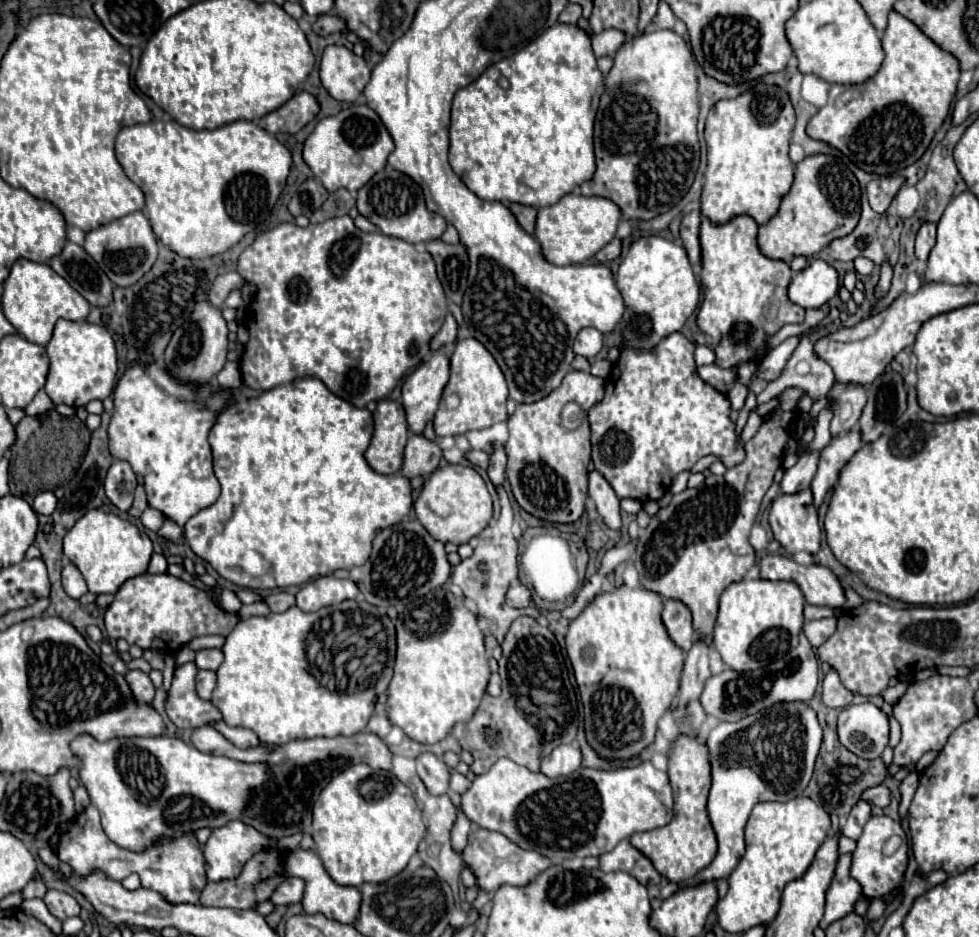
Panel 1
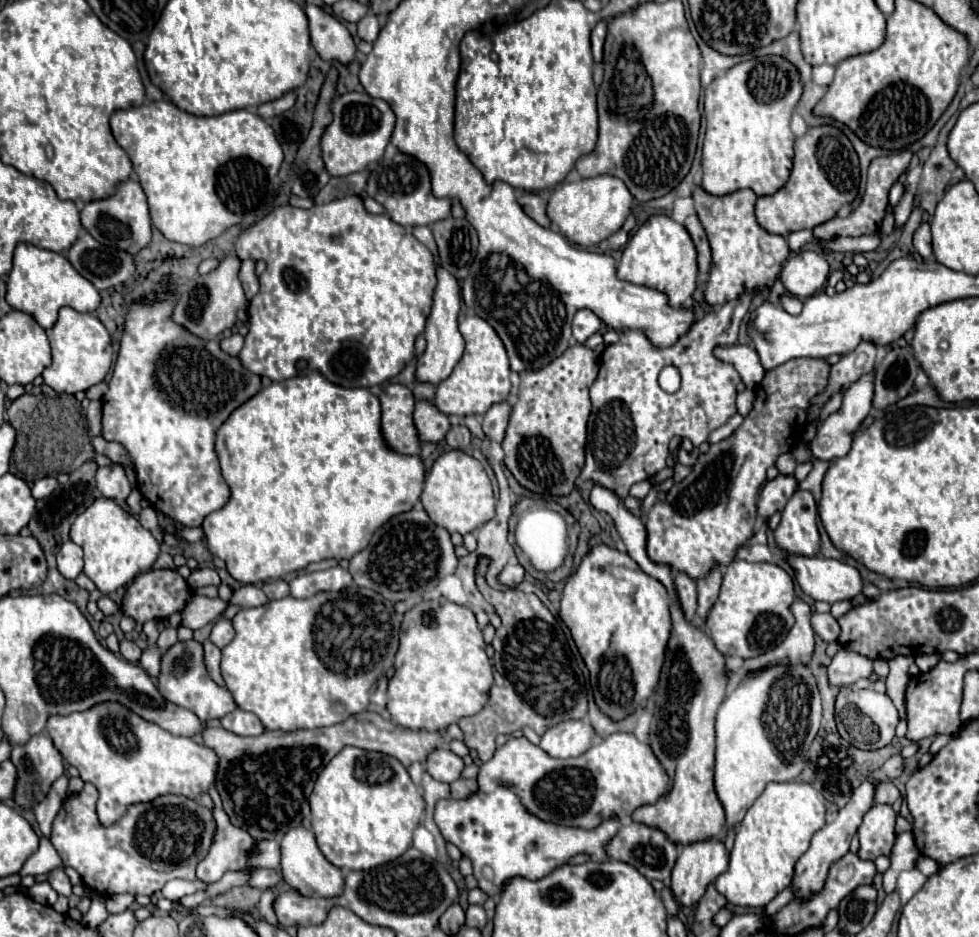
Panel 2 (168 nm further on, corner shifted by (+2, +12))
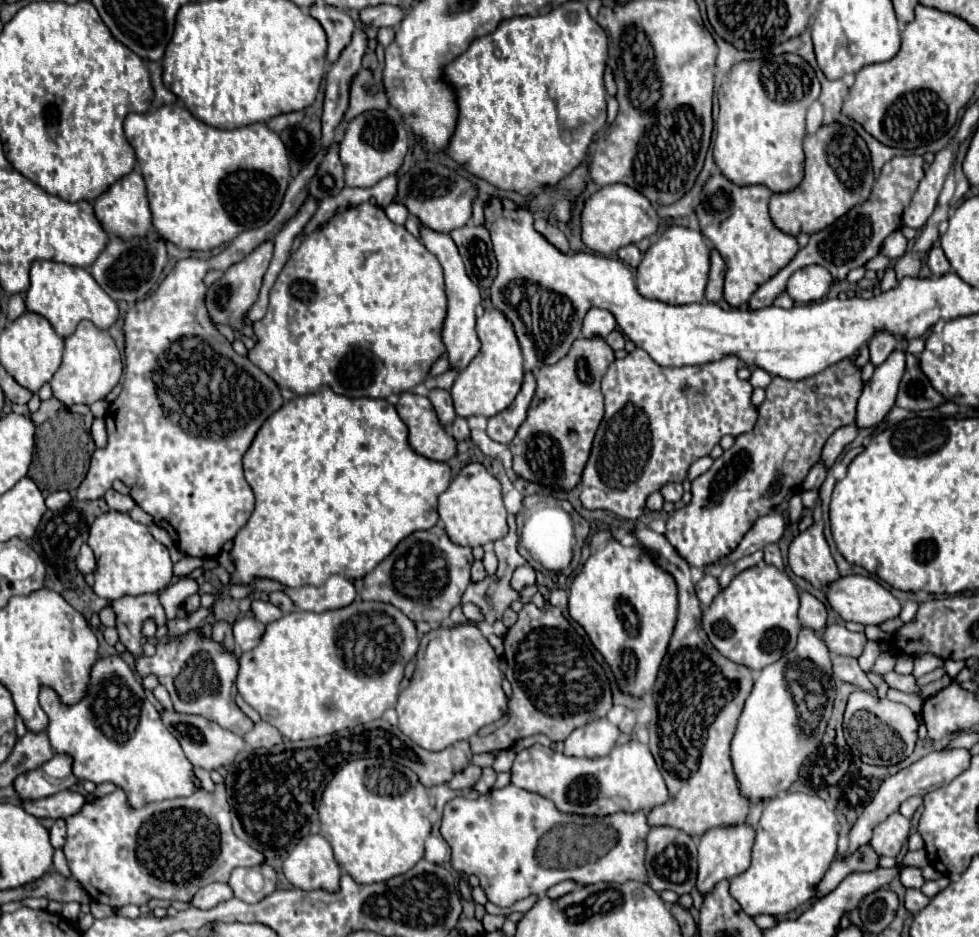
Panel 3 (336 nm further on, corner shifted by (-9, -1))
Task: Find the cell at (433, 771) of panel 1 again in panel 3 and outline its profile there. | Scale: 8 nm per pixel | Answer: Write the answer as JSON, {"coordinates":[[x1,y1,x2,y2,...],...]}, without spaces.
{"coordinates":[[469,764,469,766,465,766,461,772,457,772,457,774,453,776,453,780,447,782,447,786,453,788,453,790,467,790,467,788,473,788,473,786,477,784,479,776,481,776,481,768]]}

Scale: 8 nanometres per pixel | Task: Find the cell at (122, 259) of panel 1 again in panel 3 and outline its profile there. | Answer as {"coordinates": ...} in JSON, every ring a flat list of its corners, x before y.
{"coordinates":[[133,170,129,176,115,182,105,194,101,194,93,202,93,210,95,210,95,216,99,218,103,230,107,232,109,238,133,240,137,236,147,236,149,230,153,228,153,216,151,216,151,208,147,202,145,182,137,170]]}

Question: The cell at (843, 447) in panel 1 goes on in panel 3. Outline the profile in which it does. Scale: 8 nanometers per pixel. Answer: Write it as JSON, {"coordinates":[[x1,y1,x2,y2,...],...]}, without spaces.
{"coordinates":[[893,352,881,366,875,368,873,378,865,384,857,404,857,428,877,426,895,404,897,386,905,370,905,354]]}

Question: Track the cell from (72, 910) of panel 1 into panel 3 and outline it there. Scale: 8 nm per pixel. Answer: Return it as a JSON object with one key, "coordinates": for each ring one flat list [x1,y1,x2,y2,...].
{"coordinates":[[55,850,55,856,53,856,53,866,57,868,57,872,61,872,61,876,65,878,73,878,71,872,69,872,69,866,67,866,67,860,63,856,63,850]]}

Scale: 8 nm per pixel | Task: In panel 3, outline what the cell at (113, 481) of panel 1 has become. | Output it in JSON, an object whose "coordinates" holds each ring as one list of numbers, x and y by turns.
{"coordinates":[[109,490,105,494,105,502,109,504,111,510,117,510,117,512,129,512,135,506,135,502,129,494,119,494,117,490]]}

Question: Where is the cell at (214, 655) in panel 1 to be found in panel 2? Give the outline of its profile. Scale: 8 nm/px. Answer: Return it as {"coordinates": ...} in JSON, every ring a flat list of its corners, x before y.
{"coordinates":[[220,617,214,627,212,627,212,633,210,633,210,639,222,649,226,647,232,639,234,639,234,627,232,627,232,621,226,619,226,617]]}

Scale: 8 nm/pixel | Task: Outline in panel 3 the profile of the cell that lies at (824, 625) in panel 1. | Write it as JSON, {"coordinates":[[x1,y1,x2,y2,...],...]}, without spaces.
{"coordinates":[[831,624,825,628,825,644,829,652,841,654,841,656,853,656,857,658,863,652,867,638,861,632,849,632,841,624]]}

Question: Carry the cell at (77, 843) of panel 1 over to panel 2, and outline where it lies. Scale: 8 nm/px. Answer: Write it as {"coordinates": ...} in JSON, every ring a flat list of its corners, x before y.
{"coordinates":[[86,783,78,795,66,797,52,823,50,835,50,841,56,847,62,863,76,869,86,887,104,897,118,893,152,895,154,891,160,891,170,879,196,879,196,865,208,855,208,849,212,847,216,835,216,821,210,807,202,807,198,801,184,795,160,795,148,803,134,803,116,823,104,827,100,825,96,815,96,801,98,789,92,783]]}

